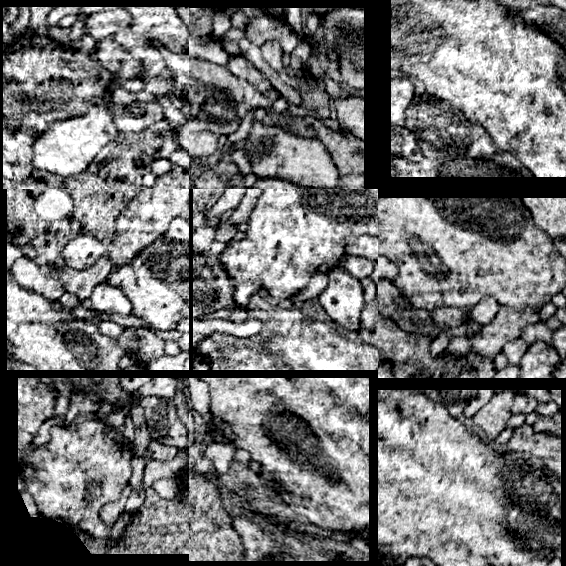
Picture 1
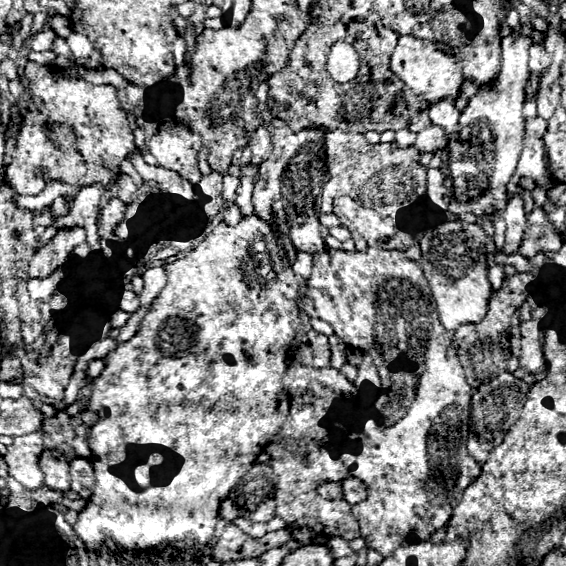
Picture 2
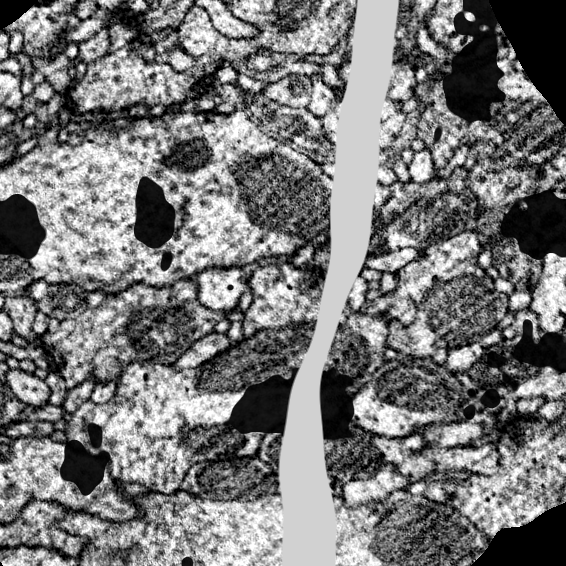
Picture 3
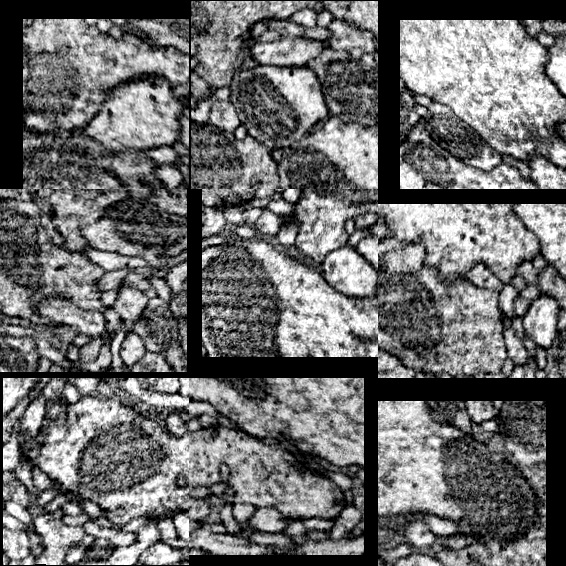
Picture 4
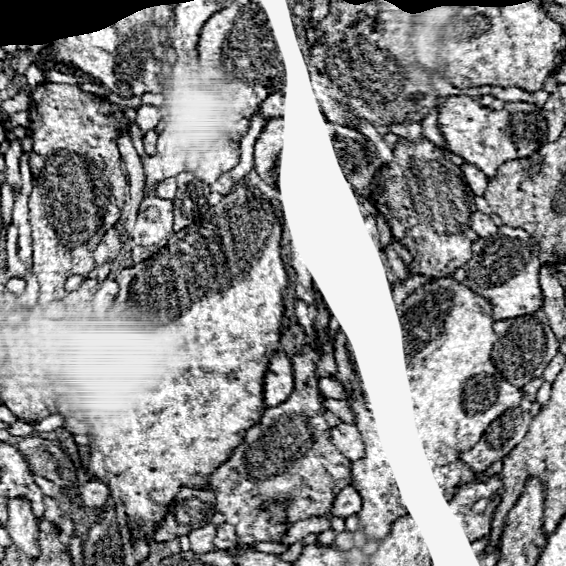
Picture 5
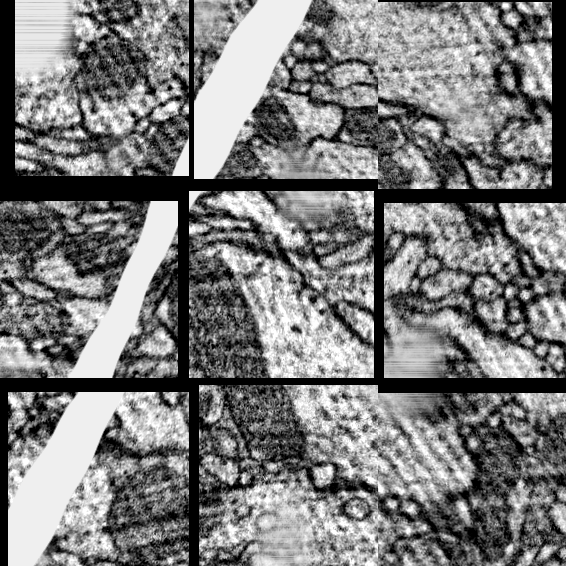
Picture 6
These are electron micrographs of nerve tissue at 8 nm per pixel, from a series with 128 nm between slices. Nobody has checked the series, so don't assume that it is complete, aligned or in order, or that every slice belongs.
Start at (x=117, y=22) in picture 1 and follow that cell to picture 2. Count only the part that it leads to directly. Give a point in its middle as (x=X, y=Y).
(x=538, y=62)

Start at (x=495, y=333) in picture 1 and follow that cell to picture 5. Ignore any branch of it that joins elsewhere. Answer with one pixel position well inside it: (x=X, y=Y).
(x=290, y=462)

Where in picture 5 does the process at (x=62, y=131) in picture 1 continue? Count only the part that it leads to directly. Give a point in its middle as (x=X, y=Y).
(x=481, y=132)

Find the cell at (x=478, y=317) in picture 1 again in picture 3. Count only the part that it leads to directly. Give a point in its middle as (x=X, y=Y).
(x=102, y=392)

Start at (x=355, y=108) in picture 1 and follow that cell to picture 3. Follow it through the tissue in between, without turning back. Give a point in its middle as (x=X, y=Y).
(x=387, y=480)

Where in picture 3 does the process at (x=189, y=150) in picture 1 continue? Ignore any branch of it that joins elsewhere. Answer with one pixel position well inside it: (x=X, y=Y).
(x=459, y=357)

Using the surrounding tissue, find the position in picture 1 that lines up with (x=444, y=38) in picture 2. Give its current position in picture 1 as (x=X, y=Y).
(x=58, y=106)

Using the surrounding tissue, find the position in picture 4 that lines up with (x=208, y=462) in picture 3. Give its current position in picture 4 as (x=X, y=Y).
(x=460, y=162)

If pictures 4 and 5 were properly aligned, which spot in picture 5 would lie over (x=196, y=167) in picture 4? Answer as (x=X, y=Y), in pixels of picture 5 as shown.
(x=426, y=189)

